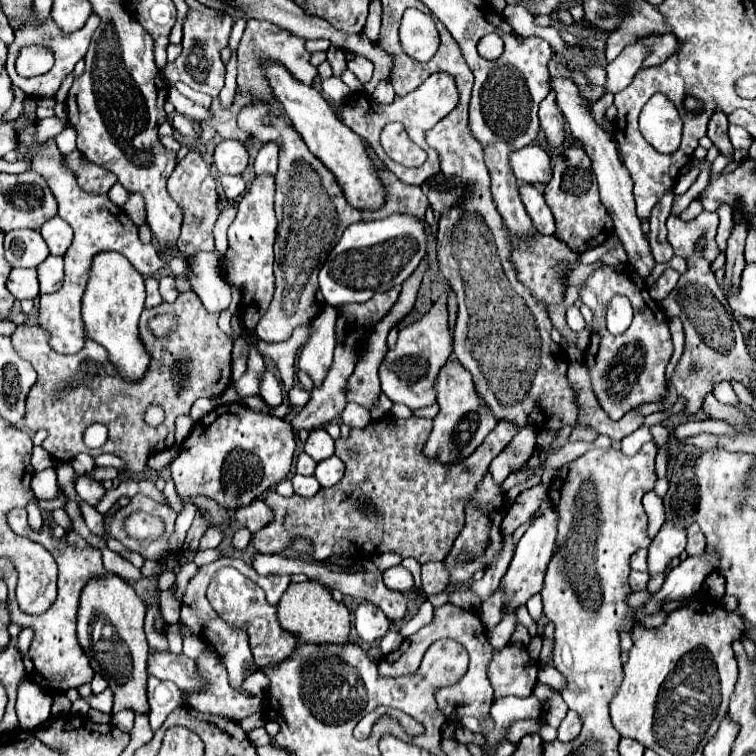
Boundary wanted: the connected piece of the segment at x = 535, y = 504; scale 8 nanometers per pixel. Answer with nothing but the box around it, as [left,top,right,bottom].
[502,484,548,534]

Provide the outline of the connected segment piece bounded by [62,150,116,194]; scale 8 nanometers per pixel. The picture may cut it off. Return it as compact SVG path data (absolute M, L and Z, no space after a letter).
M74 150L72 154L62 154L62 156L64 156L64 166L76 174L76 182L84 192L106 194L114 186L116 176L112 172L88 162L84 158L84 154L80 154L78 150Z

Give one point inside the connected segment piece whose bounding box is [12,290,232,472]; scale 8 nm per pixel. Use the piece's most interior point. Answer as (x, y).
(72, 391)

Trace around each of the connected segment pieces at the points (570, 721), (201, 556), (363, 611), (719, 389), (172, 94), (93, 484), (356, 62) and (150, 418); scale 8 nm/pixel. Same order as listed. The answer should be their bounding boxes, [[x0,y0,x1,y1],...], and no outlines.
[[558,710,582,742],[196,548,222,566],[354,600,390,644],[712,382,738,404],[168,88,210,123],[76,476,104,506],[347,56,374,84],[144,405,164,426]]

